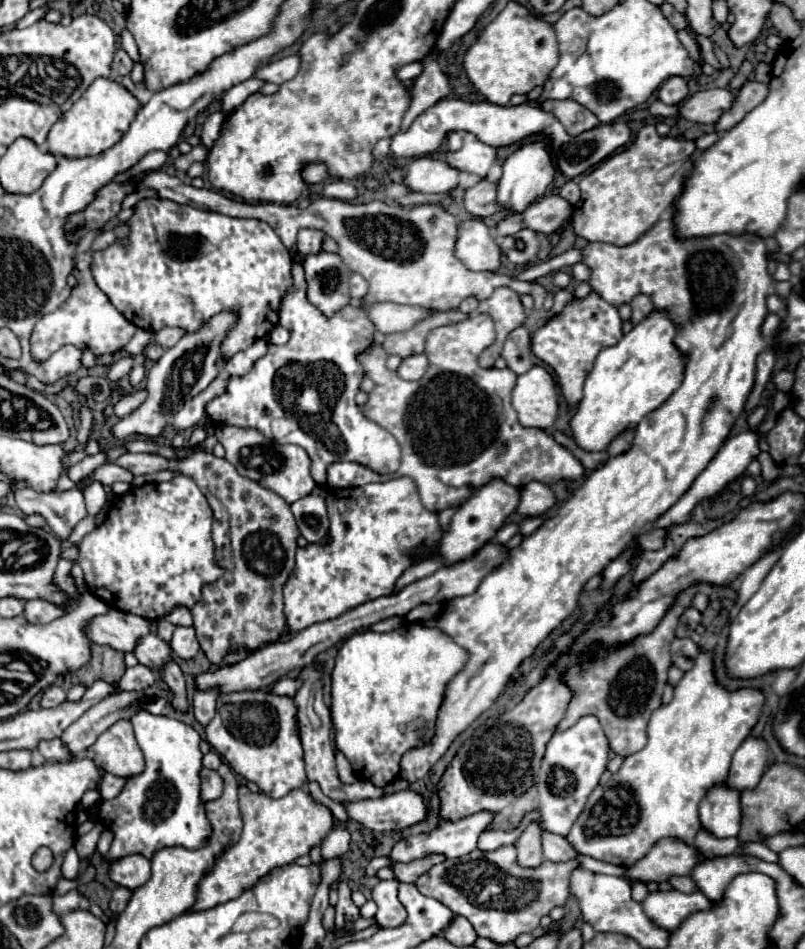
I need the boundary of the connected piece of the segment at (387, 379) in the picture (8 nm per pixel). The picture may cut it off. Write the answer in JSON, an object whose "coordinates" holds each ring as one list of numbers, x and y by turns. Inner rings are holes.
{"coordinates":[[476,315,462,323,438,327,426,339,426,355,428,355,428,371,418,381,400,379,396,371,386,367,388,353,380,343,372,343,370,349,358,353,358,361,364,367,364,373,376,383,362,411,368,419,390,431,402,449,400,469,392,475,376,475,374,471,356,465,356,463,334,463,328,469,328,487,330,489,350,489,362,487,368,483,390,481,396,477,412,477,416,479,416,487,420,497,424,499,424,507,440,513,450,507,464,505,482,485,488,485,494,479,502,479,508,485,524,487,530,481,540,481,544,485,554,485,560,479,578,479,584,475,582,463,562,445,558,445,550,433,534,427,524,427,516,419,516,411,510,405,510,393,516,385,516,373,510,369,482,369,478,365,480,353,494,343,496,331,494,321,488,315],[506,443,502,451,500,445]]}

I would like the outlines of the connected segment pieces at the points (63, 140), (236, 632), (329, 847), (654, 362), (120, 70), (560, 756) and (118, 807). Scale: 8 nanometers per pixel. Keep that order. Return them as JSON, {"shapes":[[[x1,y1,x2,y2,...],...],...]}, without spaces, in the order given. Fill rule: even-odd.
{"shapes":[[[96,79,82,97,52,125,46,145,48,153,62,155,62,157,88,157,98,155,106,149,110,149,114,143,122,139,126,129,130,127,132,119,136,117,140,109,138,99,128,93,122,85,118,85,112,79]],[[124,453,114,461,114,465,128,469,132,475,146,475,158,469,176,469,182,475,190,475,196,481,196,485,202,489,202,493,206,495,214,511,212,539,216,545,218,563,226,569,226,573,216,583,206,585,202,591,202,599,192,607,198,643,212,665,218,665,222,657,226,657,226,653,232,653,234,649,246,649,248,653,254,653,258,649,264,649,266,645,280,641,280,637,290,633,286,625,286,615,284,615,282,589,296,565,296,549,298,549,300,533,298,533,294,515,290,513,290,505,286,505,282,497,278,497,276,493,270,493,270,489,258,485,256,481,242,477,234,469,234,465,230,465,226,459,214,457,212,453,194,453,190,459,184,459,178,463,172,463,164,457,156,457,148,453]],[[346,829,340,831,332,831,324,843,322,843,322,857,324,859,332,859,332,857,338,857,338,855,344,855,348,851,348,845,350,845,350,833]],[[652,311,646,319,642,319,630,333,626,333,614,347,606,347,600,351,596,357,594,369,588,373,586,383,584,383,584,399,580,401,570,425,572,425,572,435,576,443,584,451,604,451,606,445,624,429,634,429,642,417,646,417,650,411,660,407,674,389,682,383,682,365,686,365,686,357,674,349,674,321,666,317,662,311]],[[118,49,114,59,112,59,112,73,114,77,124,77,132,71,132,59,128,57,128,53,124,49]],[[592,715,582,717,576,725,566,731,556,731,546,745,546,753,536,777,538,809,542,813,542,825,556,835,566,837,580,817,588,795,598,785,608,765,608,739,600,727,600,721]],[[146,711,136,713,130,721,136,741,146,757,146,769,142,775,128,779,118,797,98,805,100,821,114,833,106,861,114,863,128,855,144,855,146,859,152,859,152,855,164,847,206,847,212,837,212,829,200,797,200,735,190,725,174,717,150,715]]]}

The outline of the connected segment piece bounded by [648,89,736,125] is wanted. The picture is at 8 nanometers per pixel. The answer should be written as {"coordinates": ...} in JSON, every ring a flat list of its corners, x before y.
{"coordinates":[[708,89,690,95,678,105,666,105,664,101,652,101,648,111,656,117,676,117,680,115,686,121,714,125,718,117,732,105,734,93,730,89]]}

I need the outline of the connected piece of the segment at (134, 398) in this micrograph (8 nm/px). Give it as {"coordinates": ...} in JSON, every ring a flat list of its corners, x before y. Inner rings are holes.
{"coordinates":[[140,389,140,391,124,397,122,401,118,401,118,403,114,405,114,413,116,413,118,417,126,417,126,415,134,413,134,409,138,409,138,405,142,405,144,401,146,401,146,391]]}

